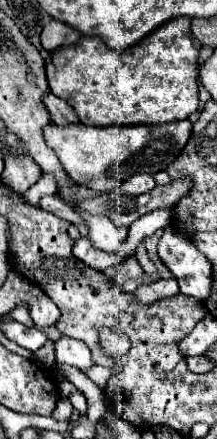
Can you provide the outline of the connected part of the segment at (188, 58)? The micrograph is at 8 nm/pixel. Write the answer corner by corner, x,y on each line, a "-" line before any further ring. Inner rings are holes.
181,16
121,52
111,50
101,38
85,36
85,44
51,52
45,70
51,94
69,102
83,124
167,124
197,110
199,48
191,34
191,18

